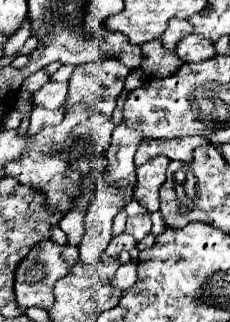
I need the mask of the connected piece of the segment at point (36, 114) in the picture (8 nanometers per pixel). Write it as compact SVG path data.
M33 104L31 110L31 124L29 124L29 134L35 136L37 132L41 132L45 126L57 126L63 120L63 108L57 110L47 110L47 108L39 108L37 104Z

